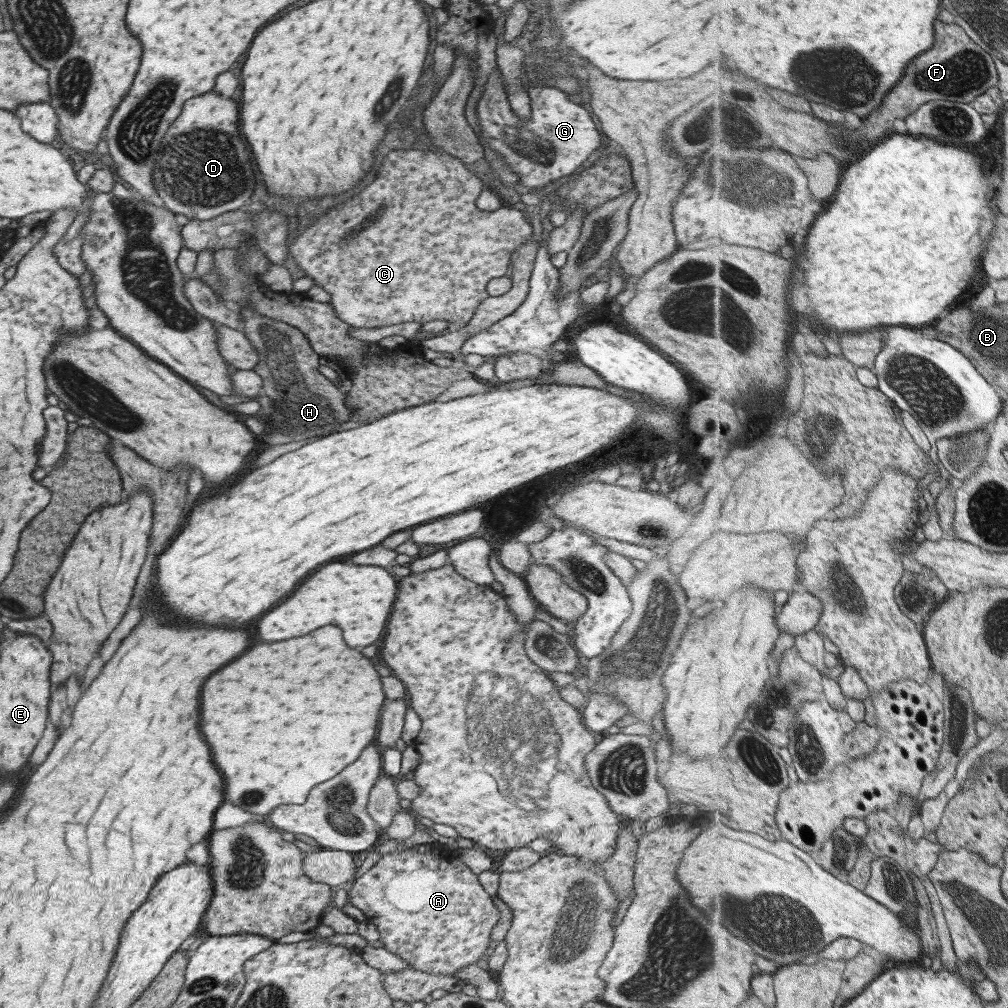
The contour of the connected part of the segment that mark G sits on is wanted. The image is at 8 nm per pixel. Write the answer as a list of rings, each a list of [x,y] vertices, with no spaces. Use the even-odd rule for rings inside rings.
[[[495,70],[489,75],[476,106],[478,123],[488,146],[517,173],[521,184],[535,192],[556,180],[560,181],[562,177],[574,176],[602,142],[590,112],[578,100],[572,102],[566,98],[564,91],[551,83],[544,87],[530,85],[527,92],[531,98],[531,115],[525,119],[518,118],[501,80],[501,72]]]

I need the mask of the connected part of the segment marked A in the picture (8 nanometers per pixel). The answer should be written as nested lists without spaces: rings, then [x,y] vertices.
[[[432,844],[408,845],[401,851],[383,854],[382,858],[362,876],[349,885],[352,905],[359,908],[380,933],[379,945],[410,963],[412,968],[433,975],[451,975],[484,955],[491,944],[490,933],[500,919],[492,897],[480,884],[464,861],[452,852],[440,852]]]

